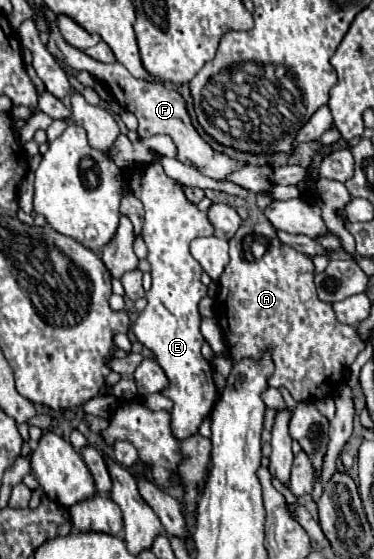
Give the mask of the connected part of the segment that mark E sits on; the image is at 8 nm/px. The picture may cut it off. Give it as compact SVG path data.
M156 152L156 160L136 168L128 174L126 184L130 192L144 204L146 218L142 228L142 240L148 248L148 262L152 266L152 288L146 292L148 306L138 314L132 330L136 338L152 350L156 362L166 372L170 388L162 394L174 402L172 408L172 430L178 440L186 440L190 434L196 434L202 420L212 412L218 390L212 380L212 366L202 356L200 348L204 338L200 334L200 312L198 302L206 296L206 286L200 282L202 266L190 254L190 242L198 236L212 236L214 226L206 218L206 212L200 212L192 204L182 184L164 174L162 164L158 162L162 154Z

